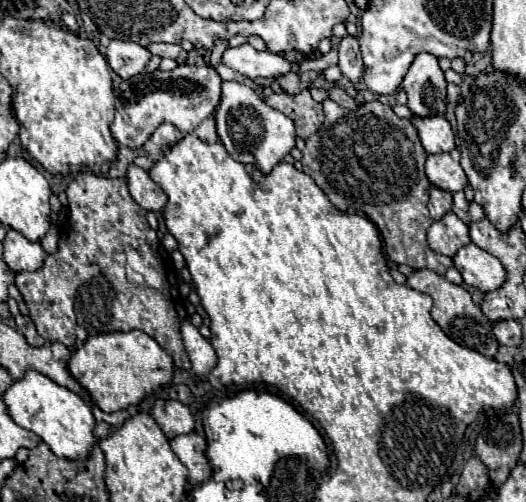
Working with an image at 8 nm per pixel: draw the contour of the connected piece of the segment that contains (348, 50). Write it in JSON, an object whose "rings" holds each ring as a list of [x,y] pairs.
{"rings":[[[350,35],[344,37],[340,41],[338,53],[340,53],[338,67],[340,67],[342,75],[348,77],[356,85],[360,81],[360,77],[362,77],[362,55],[360,55],[358,41],[354,37],[350,37]]]}

